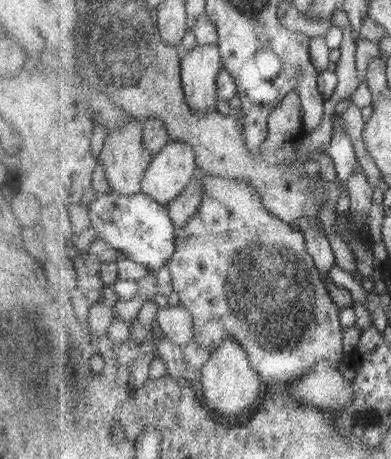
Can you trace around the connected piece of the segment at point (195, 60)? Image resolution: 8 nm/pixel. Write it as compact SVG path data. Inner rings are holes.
M197 44L184 53L181 60L181 79L187 104L197 115L216 108L219 101L217 78L225 69L220 47L214 44Z

